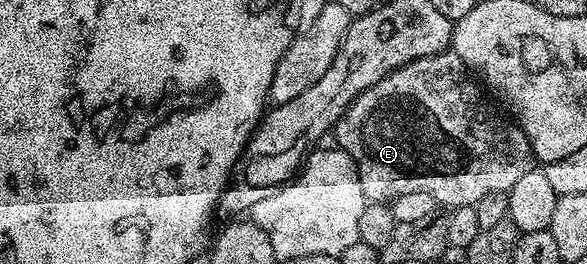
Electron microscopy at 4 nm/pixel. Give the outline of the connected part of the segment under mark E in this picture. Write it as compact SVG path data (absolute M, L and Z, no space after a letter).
M445 51L438 55L430 55L426 59L414 59L414 63L406 63L402 67L398 67L390 75L386 75L378 83L374 83L374 87L370 87L366 91L362 91L362 95L358 95L358 99L354 99L352 106L346 110L340 117L340 122L336 124L334 130L336 135L336 144L339 148L352 157L353 163L356 164L358 179L361 180L362 191L367 200L372 203L391 203L398 195L407 195L413 191L423 191L429 194L436 201L437 206L451 207L457 209L463 205L475 205L484 195L490 192L507 193L509 189L514 187L514 183L518 183L518 179L522 179L522 175L526 175L534 167L534 158L532 148L526 139L526 135L520 129L519 125L511 120L499 117L490 106L484 102L485 94L482 92L479 84L471 85L468 82L469 74L462 71L460 64L460 56L451 51Z

